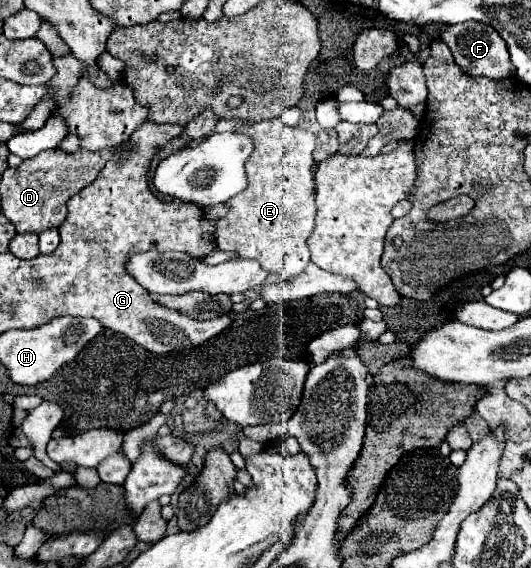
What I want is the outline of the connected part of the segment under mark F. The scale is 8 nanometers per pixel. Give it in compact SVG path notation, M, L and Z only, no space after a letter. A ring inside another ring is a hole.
M461 22L461 24L441 24L439 30L441 40L449 46L449 50L455 54L455 62L471 76L487 76L487 78L507 78L513 72L513 64L509 60L509 50L505 46L505 40L489 28L489 24L481 22Z

